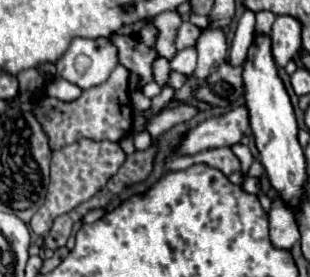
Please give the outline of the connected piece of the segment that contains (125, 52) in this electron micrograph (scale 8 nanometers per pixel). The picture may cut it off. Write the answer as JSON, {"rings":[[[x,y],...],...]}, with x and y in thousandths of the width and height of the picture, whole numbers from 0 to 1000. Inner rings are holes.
{"rings":[[[490,65],[445,72],[419,94],[394,94],[355,130],[361,166],[381,173],[381,231],[419,260],[419,289],[445,282],[445,325],[477,296],[497,296],[497,224],[516,209],[503,181],[510,101]]]}

